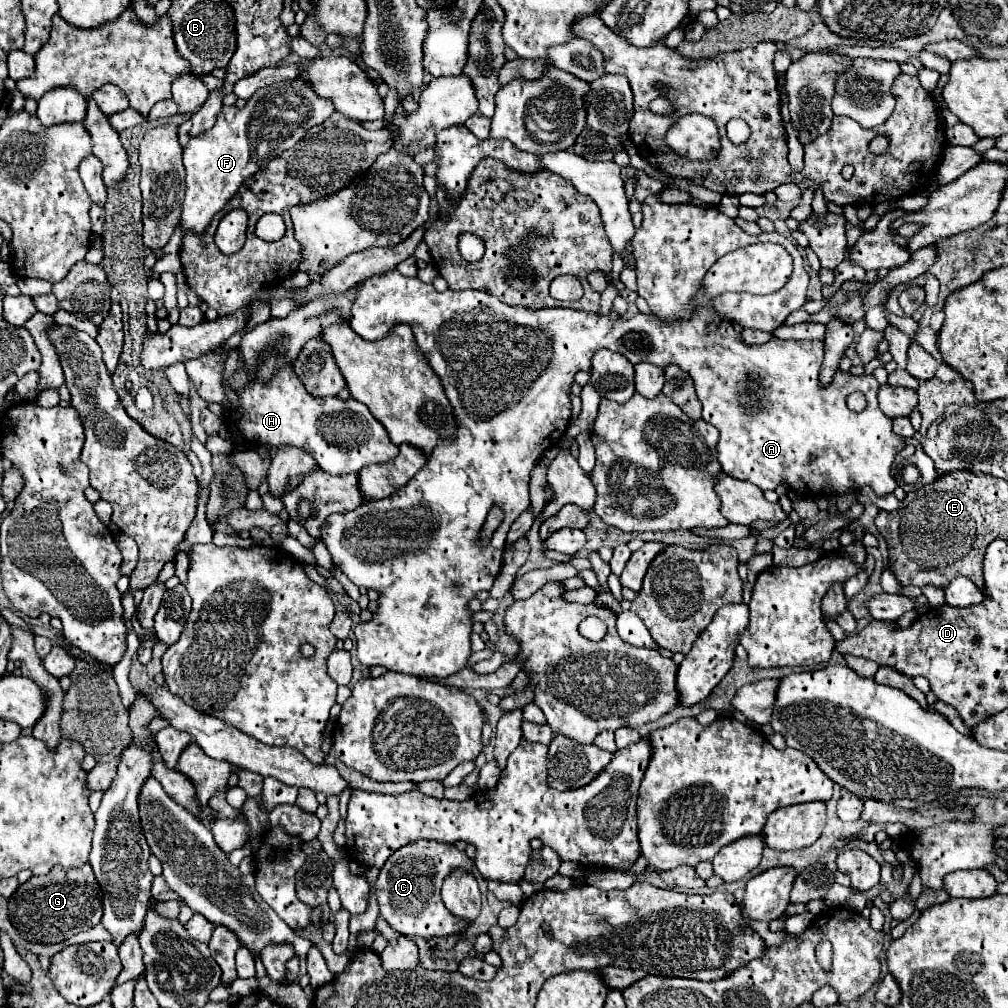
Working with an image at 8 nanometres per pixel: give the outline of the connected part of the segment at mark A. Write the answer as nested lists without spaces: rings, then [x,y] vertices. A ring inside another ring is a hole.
[[[757,243],[749,245],[745,249],[737,249],[733,253],[727,253],[725,257],[721,257],[705,275],[701,289],[697,293],[697,297],[693,299],[693,311],[687,319],[681,321],[663,321],[661,317],[657,317],[655,313],[637,313],[631,319],[623,319],[621,315],[617,315],[615,319],[611,315],[603,315],[603,313],[589,313],[589,311],[581,311],[581,309],[563,309],[563,307],[549,307],[549,309],[529,309],[529,307],[513,307],[507,303],[501,303],[497,297],[485,293],[485,291],[435,291],[435,287],[431,283],[423,283],[417,277],[405,277],[401,273],[397,273],[397,269],[371,277],[367,279],[359,291],[357,297],[353,301],[353,309],[351,309],[351,329],[363,337],[373,341],[380,340],[388,335],[390,330],[397,325],[397,323],[407,323],[411,325],[417,345],[421,347],[421,351],[425,353],[427,361],[431,363],[433,371],[439,375],[439,379],[443,381],[445,387],[445,395],[449,397],[455,417],[457,417],[457,437],[453,437],[453,441],[441,441],[441,445],[437,445],[437,449],[433,449],[429,461],[425,463],[425,467],[421,469],[421,473],[417,473],[417,477],[413,477],[411,483],[407,483],[405,487],[397,489],[397,493],[389,495],[387,499],[381,501],[371,501],[371,503],[363,503],[359,505],[355,511],[349,511],[345,515],[333,515],[329,517],[329,521],[325,521],[325,525],[321,527],[321,535],[323,535],[323,543],[329,549],[333,563],[357,585],[357,587],[365,587],[365,589],[375,589],[379,593],[379,607],[373,613],[373,617],[365,623],[359,623],[355,627],[355,639],[357,639],[357,659],[365,665],[365,667],[387,667],[391,671],[401,671],[401,673],[411,673],[417,677],[437,677],[437,679],[447,679],[455,673],[459,673],[461,669],[467,667],[469,659],[471,659],[471,633],[473,633],[473,611],[469,609],[469,601],[479,593],[479,591],[489,591],[495,577],[501,571],[501,563],[503,563],[503,553],[505,553],[505,539],[509,533],[511,523],[529,507],[529,479],[531,479],[531,471],[537,463],[537,459],[543,455],[545,449],[559,445],[559,441],[565,437],[565,431],[571,423],[571,385],[575,381],[575,375],[579,371],[591,371],[591,355],[595,355],[599,349],[611,349],[615,353],[625,355],[633,365],[647,361],[653,363],[657,367],[665,367],[669,363],[679,365],[683,371],[687,371],[691,375],[691,379],[695,381],[695,389],[697,389],[697,397],[703,405],[703,419],[711,425],[715,425],[719,429],[719,443],[717,443],[717,457],[721,463],[721,469],[741,481],[751,481],[753,485],[757,485],[759,489],[775,489],[777,485],[789,485],[789,491],[793,491],[795,495],[803,497],[803,499],[817,499],[821,495],[847,495],[847,493],[855,493],[861,491],[863,487],[871,487],[877,495],[889,495],[893,493],[893,489],[897,487],[897,481],[891,473],[891,465],[895,461],[895,457],[907,447],[905,437],[899,437],[897,433],[893,433],[893,421],[889,417],[885,417],[885,413],[881,413],[879,409],[879,401],[877,401],[877,393],[879,393],[879,383],[873,375],[851,375],[847,371],[837,369],[835,371],[835,379],[829,387],[823,387],[819,383],[819,369],[821,369],[821,361],[823,361],[823,343],[813,339],[813,341],[785,341],[785,339],[773,339],[769,343],[763,345],[745,345],[745,341],[741,339],[741,333],[737,333],[733,329],[733,323],[727,321],[725,317],[721,317],[715,309],[713,309],[713,299],[719,297],[725,291],[739,291],[739,289],[753,289],[753,277],[759,277],[757,271],[763,271],[763,277],[775,277],[773,283],[779,283],[779,289],[789,281],[791,271],[793,271],[793,261],[791,255],[787,253],[785,247],[777,245],[777,243]],[[855,391],[861,391],[867,397],[867,407],[861,413],[855,413],[847,407],[847,397]],[[809,455],[815,455],[815,461],[809,461]],[[493,505],[497,505],[505,517],[503,523],[495,529],[495,533],[491,535],[491,539],[487,541],[487,547],[481,547],[481,531],[483,531],[483,523],[485,517],[489,515],[489,511],[493,509]],[[389,545],[421,545],[415,547],[411,551],[401,551],[397,555],[389,557]]]

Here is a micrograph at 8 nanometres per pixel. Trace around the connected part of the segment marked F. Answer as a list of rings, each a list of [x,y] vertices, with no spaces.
[[[301,77],[259,89],[243,109],[223,107],[215,127],[193,137],[183,149],[183,165],[187,169],[187,191],[181,213],[183,229],[205,231],[213,215],[235,197],[245,179],[279,155],[277,149],[285,151],[293,147],[311,127],[327,121],[333,111],[333,101],[317,95]]]

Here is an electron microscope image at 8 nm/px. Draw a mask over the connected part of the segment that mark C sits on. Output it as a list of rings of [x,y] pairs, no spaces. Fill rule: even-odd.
[[[413,841],[389,861],[385,861],[377,881],[375,881],[375,897],[381,909],[381,917],[403,935],[419,935],[423,939],[429,937],[445,937],[445,935],[460,934],[470,925],[464,919],[451,917],[441,901],[441,883],[451,873],[451,869],[473,869],[473,859],[467,857],[465,851],[459,851],[453,845],[441,841]]]

